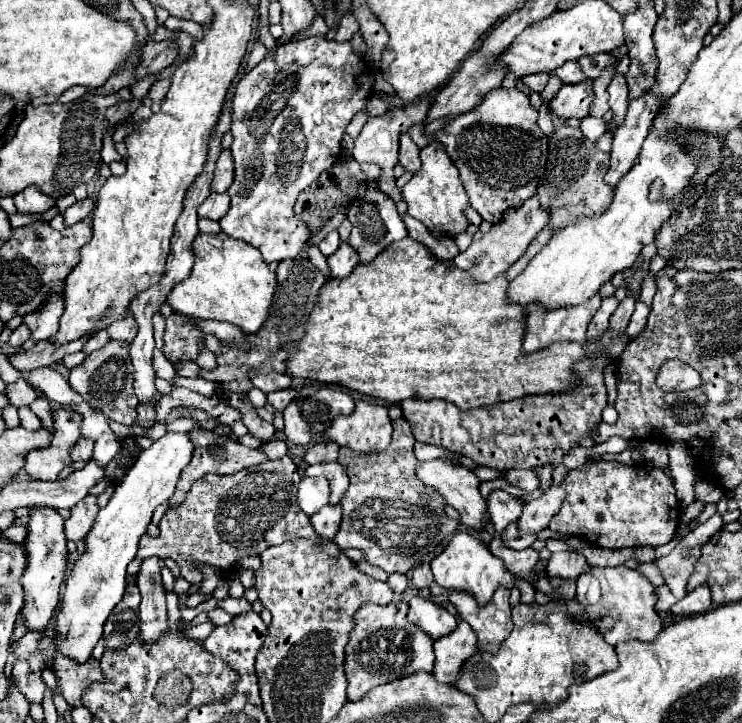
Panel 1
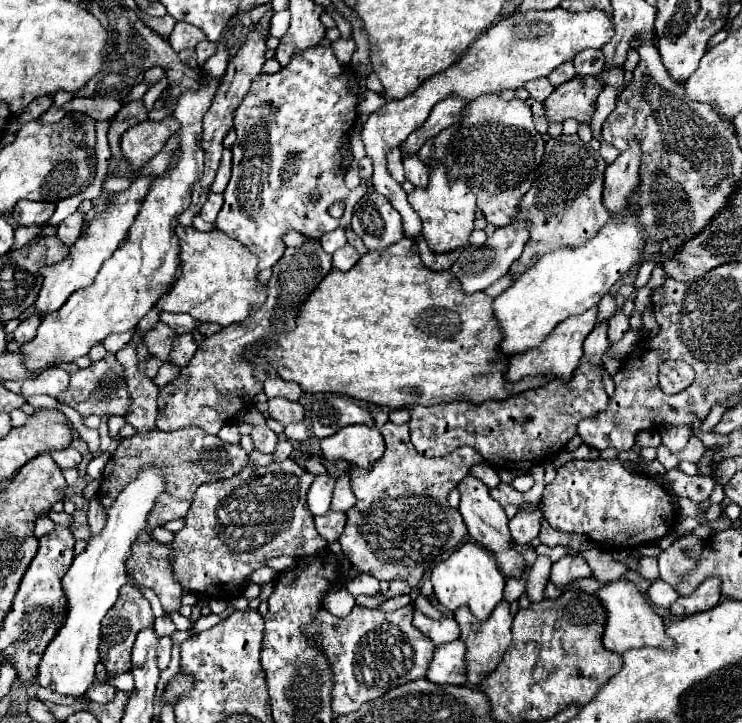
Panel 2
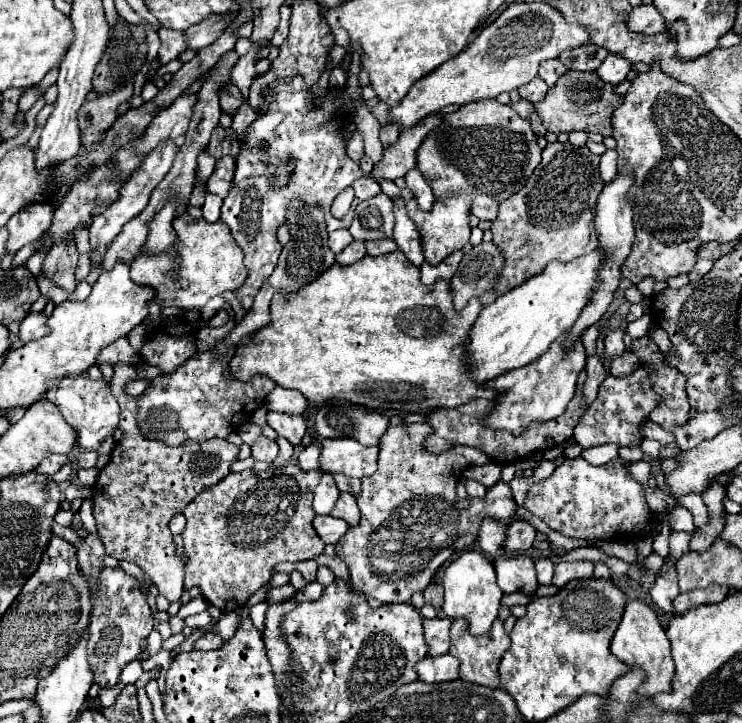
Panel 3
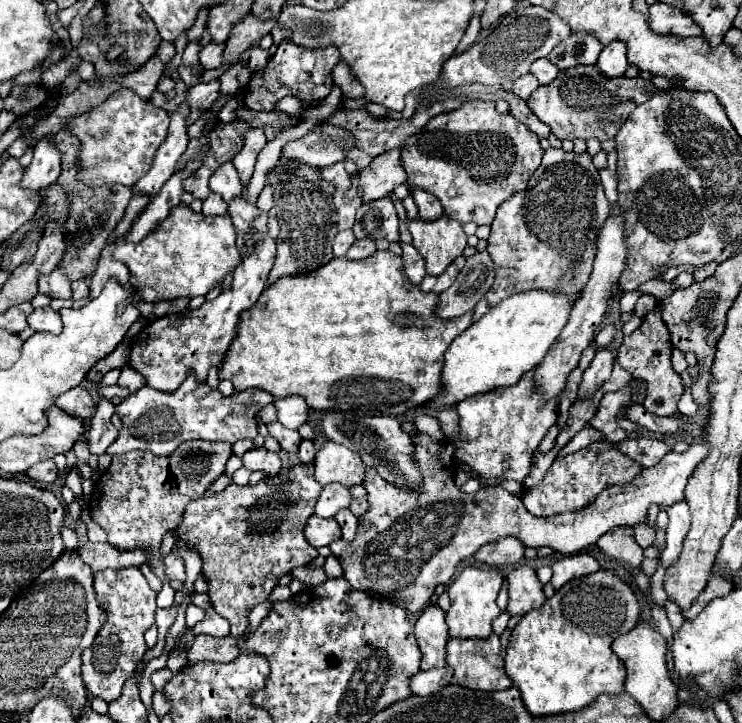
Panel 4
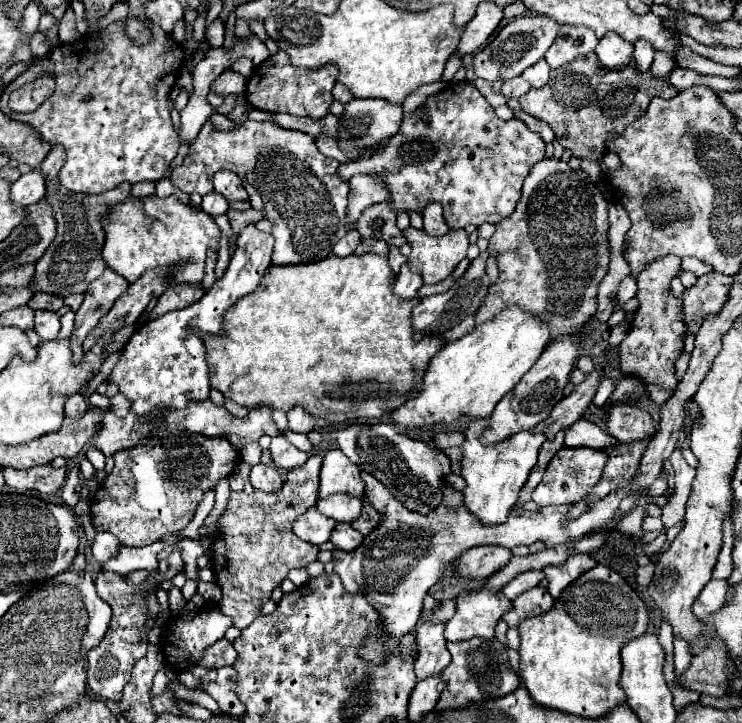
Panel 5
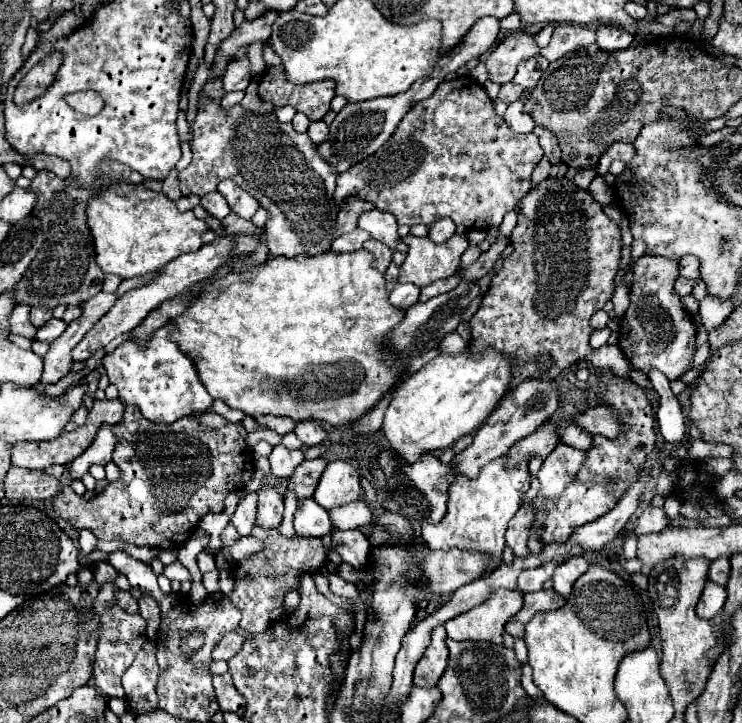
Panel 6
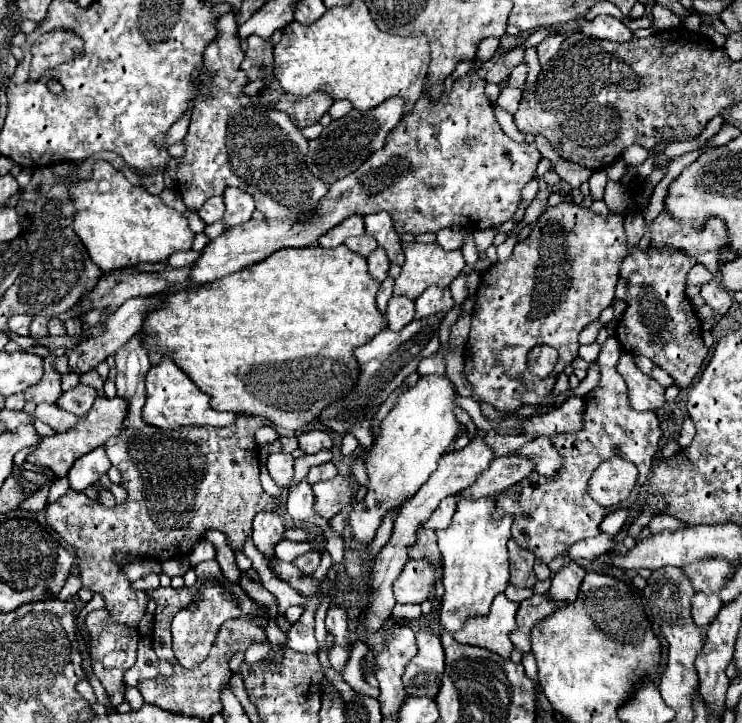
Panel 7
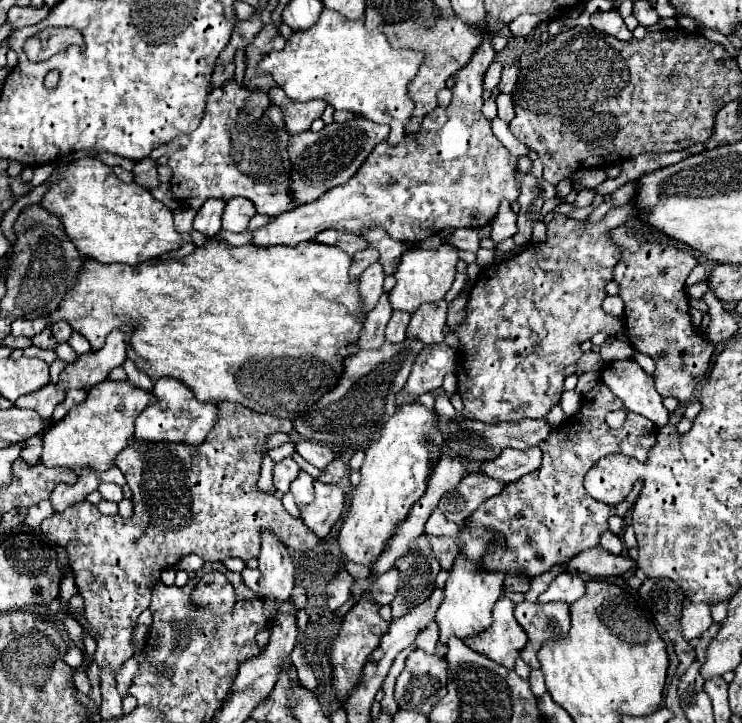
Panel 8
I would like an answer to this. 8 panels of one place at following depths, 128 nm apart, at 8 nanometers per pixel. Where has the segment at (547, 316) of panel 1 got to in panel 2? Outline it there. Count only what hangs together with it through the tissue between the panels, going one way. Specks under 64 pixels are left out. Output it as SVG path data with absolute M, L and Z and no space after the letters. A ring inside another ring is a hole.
M598 306L590 308L584 314L578 316L570 316L566 318L562 324L558 324L550 336L546 336L546 340L538 346L538 348L530 348L530 352L522 352L518 356L510 358L510 368L506 378L510 382L516 382L524 376L534 376L534 374L550 374L554 378L564 378L568 380L572 376L572 372L576 370L580 358L582 358L582 344L586 340L586 336L592 332L594 324L596 324L596 314L598 314Z

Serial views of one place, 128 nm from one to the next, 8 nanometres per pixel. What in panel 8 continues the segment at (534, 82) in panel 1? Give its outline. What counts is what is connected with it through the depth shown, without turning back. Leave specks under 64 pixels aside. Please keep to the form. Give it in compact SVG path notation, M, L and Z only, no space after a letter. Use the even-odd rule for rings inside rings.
M498 94L496 104L498 104L498 118L502 118L504 122L510 122L514 118L512 94Z

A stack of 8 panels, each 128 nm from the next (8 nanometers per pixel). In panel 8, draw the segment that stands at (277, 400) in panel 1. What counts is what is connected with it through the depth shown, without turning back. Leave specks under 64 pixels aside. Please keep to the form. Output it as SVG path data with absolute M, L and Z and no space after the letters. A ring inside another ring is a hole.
M292 458L276 462L274 464L274 488L280 490L282 494L286 494L290 484L292 484L292 480L298 476L298 472L300 472L300 468Z

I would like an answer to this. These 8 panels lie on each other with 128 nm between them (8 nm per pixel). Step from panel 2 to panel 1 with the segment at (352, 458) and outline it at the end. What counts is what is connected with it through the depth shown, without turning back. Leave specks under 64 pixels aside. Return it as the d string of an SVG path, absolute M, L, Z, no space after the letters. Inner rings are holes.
M356 400L350 416L336 416L324 432L338 446L350 446L356 452L380 452L390 444L392 422L388 408L376 402Z

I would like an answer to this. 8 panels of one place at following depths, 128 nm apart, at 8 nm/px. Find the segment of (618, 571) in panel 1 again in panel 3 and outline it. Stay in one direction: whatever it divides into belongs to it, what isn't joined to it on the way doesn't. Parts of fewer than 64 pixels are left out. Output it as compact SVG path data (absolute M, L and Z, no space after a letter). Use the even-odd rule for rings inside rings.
M626 598L626 606L624 606L624 614L622 620L618 624L618 630L610 642L610 652L626 662L628 666L640 666L646 670L648 678L646 684L640 688L640 692L644 696L652 696L656 692L668 692L670 690L670 680L674 676L674 662L670 656L670 640L666 638L666 632L656 616L656 612L646 606L640 600L632 600Z

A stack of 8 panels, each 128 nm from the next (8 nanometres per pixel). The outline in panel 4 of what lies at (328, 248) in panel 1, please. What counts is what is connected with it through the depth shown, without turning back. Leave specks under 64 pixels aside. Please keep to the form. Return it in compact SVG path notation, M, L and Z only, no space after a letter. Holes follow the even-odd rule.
M340 230L338 234L336 234L336 238L334 238L334 256L344 256L346 252L348 252L348 248L354 244L354 234L352 234L352 230Z

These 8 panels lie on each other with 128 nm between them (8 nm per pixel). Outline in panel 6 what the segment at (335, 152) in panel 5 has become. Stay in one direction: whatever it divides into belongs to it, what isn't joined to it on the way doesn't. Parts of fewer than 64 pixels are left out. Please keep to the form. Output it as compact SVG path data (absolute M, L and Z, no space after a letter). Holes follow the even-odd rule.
M324 120L312 122L310 128L308 128L308 136L312 138L314 144L322 144L322 142L326 140L326 136L328 136L328 126L326 126L326 122L324 122Z

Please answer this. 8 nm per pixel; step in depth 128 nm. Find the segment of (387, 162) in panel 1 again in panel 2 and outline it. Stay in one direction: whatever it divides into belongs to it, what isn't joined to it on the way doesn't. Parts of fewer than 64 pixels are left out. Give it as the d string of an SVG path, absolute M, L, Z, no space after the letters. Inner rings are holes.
M554 8L546 12L526 12L526 14L512 14L506 20L490 26L484 36L480 36L462 60L450 66L446 72L440 72L432 80L426 80L414 94L402 100L390 100L380 110L372 112L362 130L362 142L366 148L366 156L374 162L374 178L376 178L376 192L386 196L390 204L400 212L404 234L408 238L416 238L420 234L420 220L414 208L410 208L406 200L406 192L402 186L390 176L386 166L386 156L392 148L400 146L408 134L412 134L420 124L428 118L432 106L448 96L462 96L468 100L476 100L484 94L498 94L502 88L520 88L530 80L540 76L548 76L554 68L570 62L578 52L588 48L602 48L606 42L614 38L614 24L606 12L600 10L584 10L584 12L568 12L564 8Z

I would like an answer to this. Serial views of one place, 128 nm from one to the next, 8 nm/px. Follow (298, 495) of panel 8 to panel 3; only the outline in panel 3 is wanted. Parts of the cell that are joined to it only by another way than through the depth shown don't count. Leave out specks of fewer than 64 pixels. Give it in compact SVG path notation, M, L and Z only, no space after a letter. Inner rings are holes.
M316 516L314 530L324 540L324 544L336 544L346 534L348 524L344 520L334 518L334 516Z

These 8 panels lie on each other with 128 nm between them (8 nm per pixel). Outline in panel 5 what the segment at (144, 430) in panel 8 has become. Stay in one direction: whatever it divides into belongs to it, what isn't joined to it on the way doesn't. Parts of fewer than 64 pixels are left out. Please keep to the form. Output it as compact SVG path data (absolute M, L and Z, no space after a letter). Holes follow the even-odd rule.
M256 224L244 226L238 234L236 252L230 260L230 266L226 268L226 274L222 276L222 280L214 282L214 286L210 288L210 292L206 292L206 296L202 296L188 308L174 310L156 320L150 320L132 334L120 356L120 362L114 366L108 380L116 382L120 386L120 392L128 400L132 400L134 414L146 416L154 406L182 408L188 400L204 400L208 396L210 392L210 382L208 382L210 368L206 362L208 352L204 340L196 336L196 332L186 332L186 330L196 328L200 332L220 336L224 332L222 330L224 312L228 312L228 308L242 296L248 296L258 288L262 276L270 268L272 248L274 248L272 234L260 232Z

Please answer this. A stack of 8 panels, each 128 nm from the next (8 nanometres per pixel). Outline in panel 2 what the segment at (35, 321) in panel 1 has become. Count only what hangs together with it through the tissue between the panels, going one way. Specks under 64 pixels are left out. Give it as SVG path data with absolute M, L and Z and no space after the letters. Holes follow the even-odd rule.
M138 178L136 182L132 182L132 186L126 190L126 192L120 192L120 194L112 194L110 200L114 200L110 204L110 208L106 208L104 212L98 212L92 220L90 220L90 226L86 230L86 234L82 234L70 248L70 256L58 264L52 264L52 266L46 266L42 268L42 276L44 276L44 282L42 282L42 290L38 294L38 300L34 304L36 312L40 318L56 312L62 308L62 304L68 300L68 296L78 290L78 288L86 288L94 276L98 274L102 262L106 258L112 256L112 252L118 248L118 244L124 240L134 216L138 214L138 202L146 196L148 192L148 186L150 186L150 178Z

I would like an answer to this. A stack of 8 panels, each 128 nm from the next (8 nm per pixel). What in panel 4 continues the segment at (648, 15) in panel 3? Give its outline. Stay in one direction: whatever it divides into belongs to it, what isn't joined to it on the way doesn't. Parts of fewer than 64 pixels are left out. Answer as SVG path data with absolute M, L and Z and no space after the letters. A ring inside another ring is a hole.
M656 2L650 6L650 30L658 34L676 34L676 36L700 36L700 28L692 22L692 18L678 10L672 8L664 2Z

